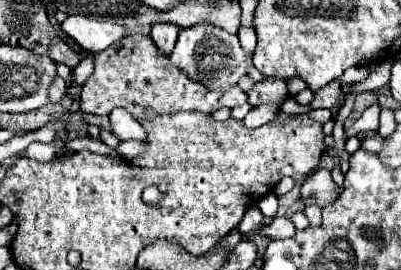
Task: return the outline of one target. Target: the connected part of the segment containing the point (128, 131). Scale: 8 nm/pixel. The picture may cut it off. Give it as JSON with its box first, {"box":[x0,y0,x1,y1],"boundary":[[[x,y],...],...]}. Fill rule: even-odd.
{"box":[109,108,147,142],"boundary":[[[121,108],[111,110],[109,120],[113,126],[113,134],[119,140],[139,140],[139,142],[147,140],[145,128],[137,120],[133,120],[133,116],[127,114],[127,110],[121,110]]]}

